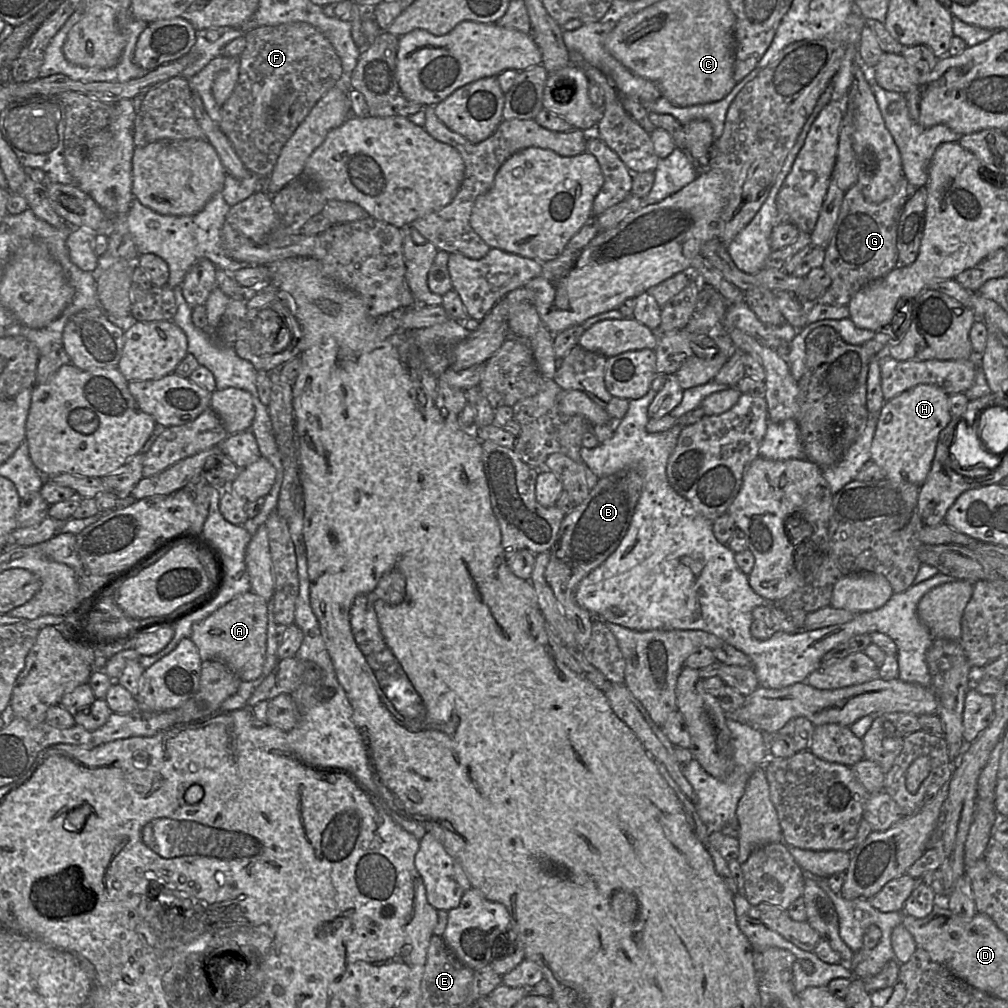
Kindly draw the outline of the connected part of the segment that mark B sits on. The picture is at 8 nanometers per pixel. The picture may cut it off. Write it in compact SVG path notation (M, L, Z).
M624 469L599 478L587 498L564 516L555 544L550 550L545 579L571 625L580 649L590 639L594 617L578 605L574 597L575 590L580 581L600 566L619 546L629 528L642 485L642 476L635 469Z

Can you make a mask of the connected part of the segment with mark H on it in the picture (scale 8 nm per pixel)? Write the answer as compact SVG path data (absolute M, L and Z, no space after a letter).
M933 384L917 385L886 401L878 414L871 460L886 472L886 479L921 486L936 452L940 432L950 423L949 395Z

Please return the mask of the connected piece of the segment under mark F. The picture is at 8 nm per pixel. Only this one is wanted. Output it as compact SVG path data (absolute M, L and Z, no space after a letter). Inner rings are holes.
M304 22L260 26L245 34L246 47L241 53L237 84L221 107L220 130L230 141L243 165L255 176L266 180L272 173L282 148L318 101L332 87L343 82L339 56L327 37Z

